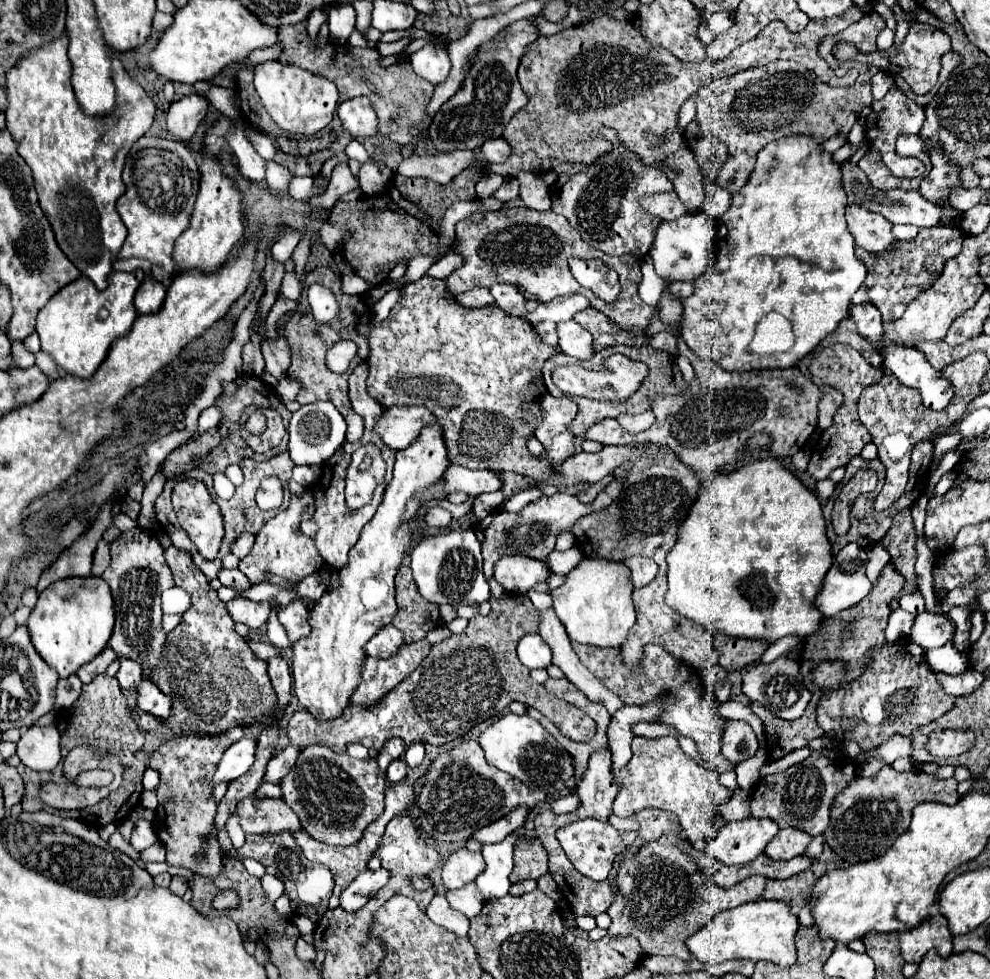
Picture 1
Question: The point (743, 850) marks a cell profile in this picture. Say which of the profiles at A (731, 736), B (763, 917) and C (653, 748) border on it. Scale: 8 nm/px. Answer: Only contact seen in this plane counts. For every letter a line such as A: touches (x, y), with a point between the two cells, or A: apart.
A: apart
B: apart
C: touches (716, 833)

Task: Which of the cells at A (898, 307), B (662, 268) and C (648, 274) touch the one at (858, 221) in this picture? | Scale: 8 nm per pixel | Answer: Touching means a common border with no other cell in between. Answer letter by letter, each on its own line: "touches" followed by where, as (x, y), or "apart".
A: touches (874, 252)
B: apart
C: apart

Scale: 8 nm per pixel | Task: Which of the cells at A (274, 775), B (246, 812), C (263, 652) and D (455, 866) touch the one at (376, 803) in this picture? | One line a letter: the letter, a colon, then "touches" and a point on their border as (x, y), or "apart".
A: touches (292, 766)
B: touches (293, 811)
C: apart
D: apart

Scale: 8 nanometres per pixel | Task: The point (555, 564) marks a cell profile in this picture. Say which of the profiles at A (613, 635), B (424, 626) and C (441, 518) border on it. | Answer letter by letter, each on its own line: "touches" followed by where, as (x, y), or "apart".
A: touches (575, 566)
B: apart
C: apart

